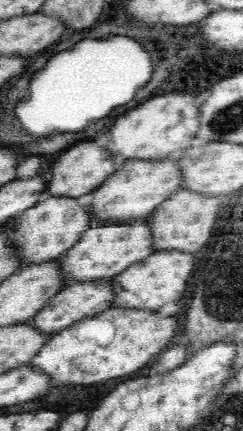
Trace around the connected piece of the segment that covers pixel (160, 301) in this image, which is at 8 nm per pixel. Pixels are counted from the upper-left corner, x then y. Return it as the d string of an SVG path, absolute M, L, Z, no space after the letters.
M176 251L151 253L148 258L131 264L126 270L110 278L108 308L156 312L164 304L180 300L184 288L188 286L192 264L194 264L194 258L190 254Z

